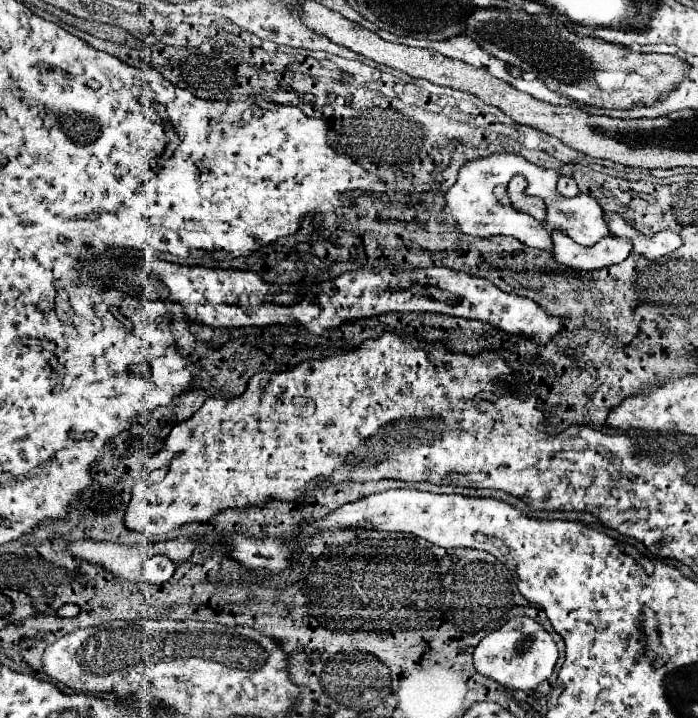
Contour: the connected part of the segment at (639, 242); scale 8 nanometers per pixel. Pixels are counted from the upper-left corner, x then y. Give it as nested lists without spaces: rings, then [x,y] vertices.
[[[633,227],[627,231],[627,239],[633,245],[633,253],[643,255],[645,259],[659,259],[663,255],[669,255],[681,245],[681,237],[673,231],[661,231],[655,235],[643,235],[635,231]]]

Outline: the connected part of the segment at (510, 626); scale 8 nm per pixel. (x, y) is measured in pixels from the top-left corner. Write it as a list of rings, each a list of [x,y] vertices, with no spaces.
[[[519,615],[511,617],[501,629],[489,633],[481,639],[473,653],[475,669],[509,689],[535,689],[539,683],[551,677],[557,663],[557,645],[553,637],[531,617]]]

